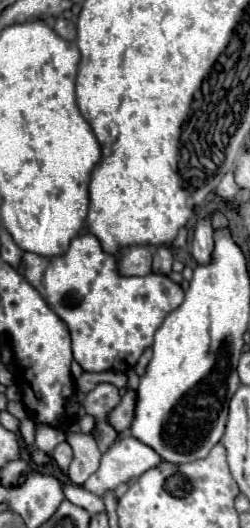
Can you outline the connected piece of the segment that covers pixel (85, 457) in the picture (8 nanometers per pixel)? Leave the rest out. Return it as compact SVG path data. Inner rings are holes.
M69 433L67 443L73 449L73 461L69 465L67 475L75 485L81 485L81 483L85 483L85 479L89 479L89 475L93 475L93 471L97 471L101 451L99 451L93 435Z

